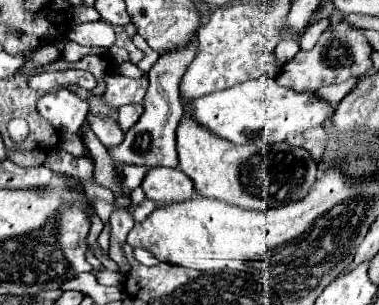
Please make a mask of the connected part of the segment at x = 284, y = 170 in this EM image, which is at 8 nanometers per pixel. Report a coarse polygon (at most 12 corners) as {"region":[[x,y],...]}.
{"region":[[185,115],[179,169],[195,191],[251,211],[301,201],[317,161],[233,145]]}

